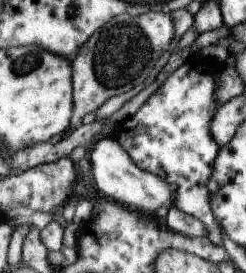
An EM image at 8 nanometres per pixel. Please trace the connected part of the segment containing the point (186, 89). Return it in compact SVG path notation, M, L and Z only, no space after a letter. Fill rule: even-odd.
M191 60L184 61L173 74L170 74L166 81L154 94L146 100L146 103L130 118L115 124L112 127L114 139L128 152L130 158L146 172L162 178L168 184L178 186L176 196L174 196L174 207L194 216L206 226L208 232L207 239L216 246L223 246L221 224L216 220L212 207L210 206L211 187L209 184L210 176L214 172L214 160L218 156L218 142L210 134L210 124L213 124L214 114L218 110L216 102L216 73L208 72L199 65L194 64Z

